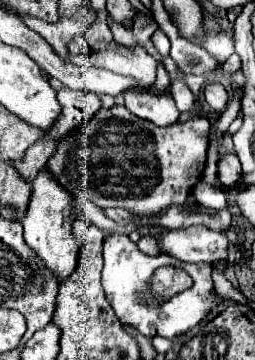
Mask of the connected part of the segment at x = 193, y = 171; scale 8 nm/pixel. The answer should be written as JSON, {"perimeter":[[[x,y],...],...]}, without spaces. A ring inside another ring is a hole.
{"perimeter":[[[112,106],[110,110],[102,108],[86,126],[78,128],[58,144],[46,168],[72,196],[92,200],[100,208],[120,206],[128,212],[138,212],[138,216],[150,216],[154,212],[162,212],[162,208],[168,208],[170,204],[186,202],[192,186],[204,172],[208,134],[210,122],[206,118],[190,118],[186,122],[160,128],[136,118],[126,110],[126,106]]]}

